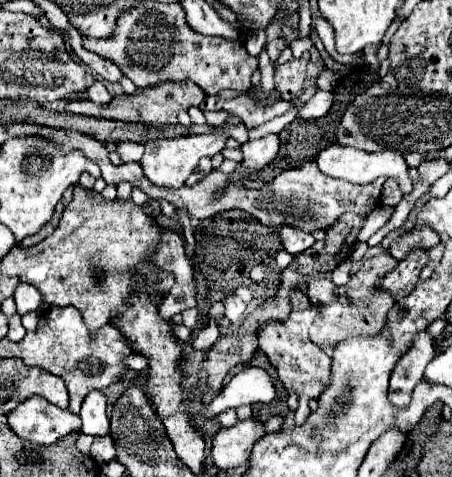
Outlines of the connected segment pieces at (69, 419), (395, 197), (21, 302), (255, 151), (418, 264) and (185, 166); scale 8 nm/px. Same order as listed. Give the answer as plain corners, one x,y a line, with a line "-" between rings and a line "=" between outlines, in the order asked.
41,396
27,398
15,410
11,410
7,418
11,430
19,438
35,444
53,444
59,436
77,432
81,428
77,414
71,410
61,410
=
386,180
383,185
380,203
385,206
396,207
403,198
403,194
397,185
396,180
=
19,284
13,298
17,302
17,312
19,314
27,314
31,310
41,310
43,306
47,306
41,292
37,292
37,288
33,284
=
267,134
259,140
249,140
241,146
243,164
247,168
261,168
261,166
269,164
271,160
275,160
275,156
279,152
279,146
281,146
279,134
=
425,250
413,252
411,256
401,260
399,266
393,272
389,272
377,286
391,292
393,298
399,300
399,298
403,298
405,294
409,294
415,288
415,282
419,278
419,272
425,266
425,262
427,262
=
223,132
213,134
197,134
197,136
185,136
185,138
173,138
173,140
153,140
145,144
145,154
141,158
141,166
149,182
161,188
181,188
189,174
197,168
199,160
205,156
215,156
225,148
227,136

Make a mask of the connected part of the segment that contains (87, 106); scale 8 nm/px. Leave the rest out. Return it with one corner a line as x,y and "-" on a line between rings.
191,80
183,82
159,82
149,88
135,90
133,94
121,94
115,96
109,104
95,104
91,100
73,100
67,104
67,112
73,114
83,114
83,116
97,116
97,118
107,118
107,120
121,120
121,122
143,122
151,126
167,126
167,124
177,124
177,114
181,110
187,110
189,106
199,106
205,98
205,92

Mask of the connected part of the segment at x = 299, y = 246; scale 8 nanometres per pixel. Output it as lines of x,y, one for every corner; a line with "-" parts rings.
281,224
279,228
277,228
277,232
279,232
279,236
281,236
281,242
283,242
283,246
285,246
285,250
289,252
289,254
299,254
299,252
303,252
303,250
307,250
307,248
311,248
313,244
315,244
315,238
311,236
311,234
303,234
301,230
297,230
297,228
293,228
293,226
285,226
285,224

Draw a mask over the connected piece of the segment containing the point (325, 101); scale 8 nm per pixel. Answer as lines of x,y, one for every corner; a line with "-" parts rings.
317,90
317,94
299,110
297,118
304,120
321,118
331,108
331,102
333,102
333,94
331,92

